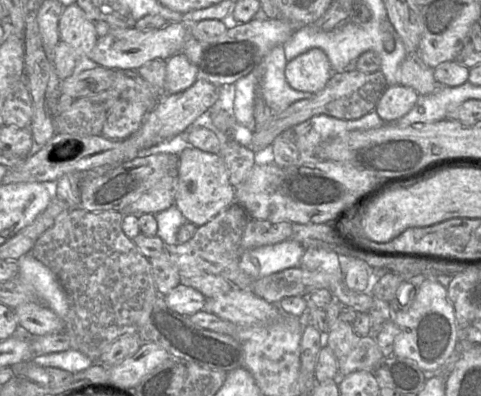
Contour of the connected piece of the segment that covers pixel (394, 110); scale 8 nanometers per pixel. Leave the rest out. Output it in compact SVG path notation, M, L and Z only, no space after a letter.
M404 85L388 86L380 96L375 111L384 121L403 117L415 105L418 93Z

